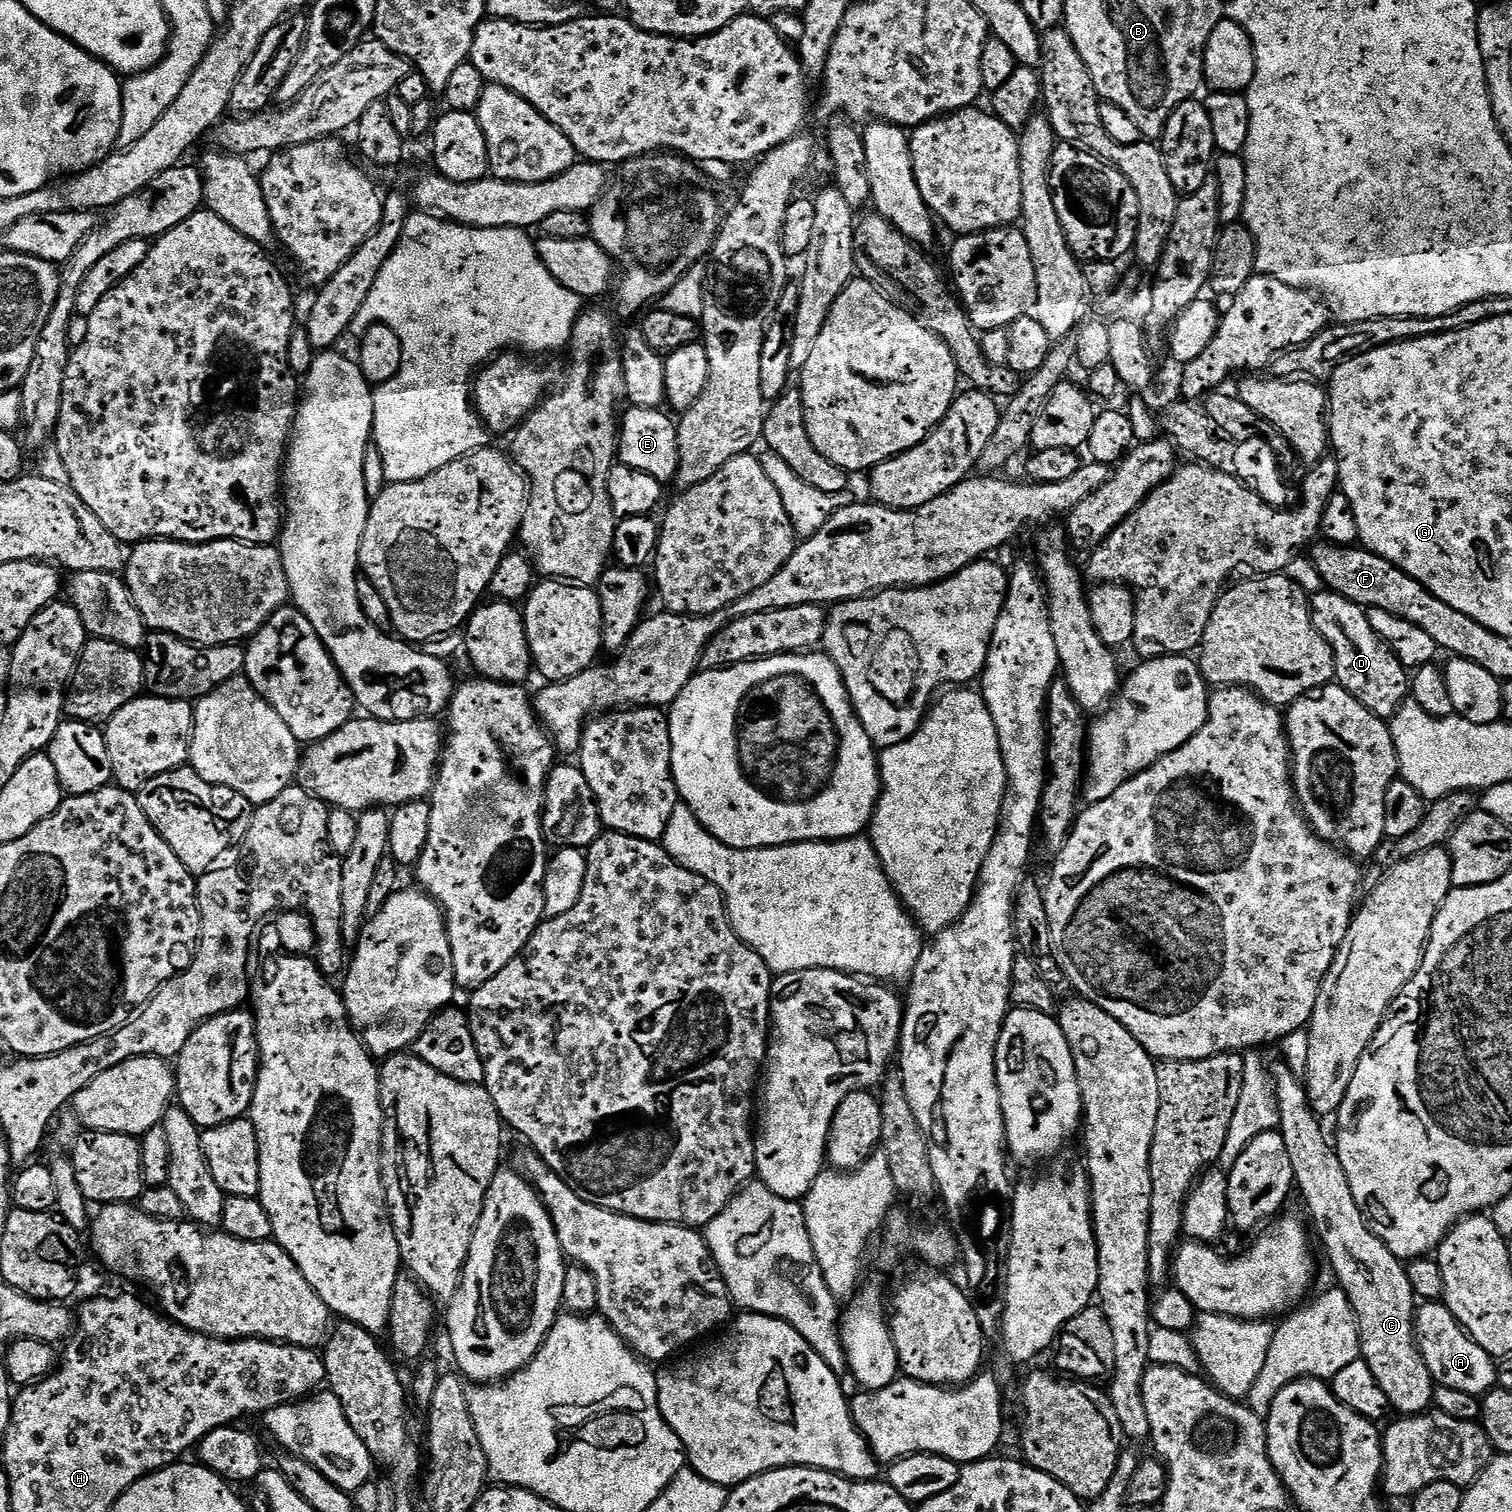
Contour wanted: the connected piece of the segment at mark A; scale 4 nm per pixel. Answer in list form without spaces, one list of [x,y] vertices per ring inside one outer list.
[[[1424,1302],[1416,1309],[1416,1344],[1430,1370],[1433,1381],[1439,1386],[1450,1386],[1450,1390],[1463,1390],[1483,1398],[1498,1384],[1498,1364],[1467,1330],[1454,1318],[1454,1314],[1443,1302]]]

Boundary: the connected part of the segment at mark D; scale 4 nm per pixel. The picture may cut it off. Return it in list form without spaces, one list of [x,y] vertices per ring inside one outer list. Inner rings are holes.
[[[1337,592],[1311,593],[1312,621],[1324,641],[1332,647],[1336,659],[1335,683],[1339,684],[1366,710],[1384,720],[1391,721],[1410,696],[1410,672],[1400,663],[1390,646],[1370,626],[1367,611],[1359,604],[1342,598]]]

